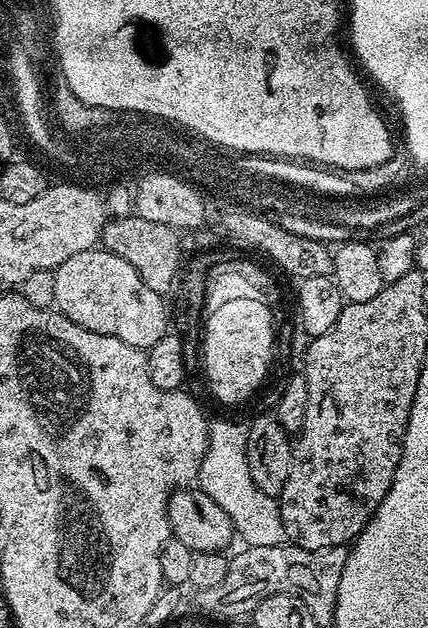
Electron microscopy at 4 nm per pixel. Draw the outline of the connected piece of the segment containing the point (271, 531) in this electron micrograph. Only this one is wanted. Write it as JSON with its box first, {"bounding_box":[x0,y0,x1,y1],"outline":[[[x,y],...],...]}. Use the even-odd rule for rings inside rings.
{"bounding_box":[199,418,286,547],"outline":[[[215,418],[209,420],[209,441],[201,463],[199,487],[207,494],[207,498],[212,498],[222,508],[223,514],[227,514],[227,518],[231,518],[234,533],[238,537],[242,536],[248,547],[279,546],[286,543],[281,505],[274,497],[263,494],[263,490],[259,490],[259,486],[255,486],[254,480],[251,479],[251,470],[247,470],[248,433],[248,427],[244,423],[236,424],[233,420],[215,420]]]}

